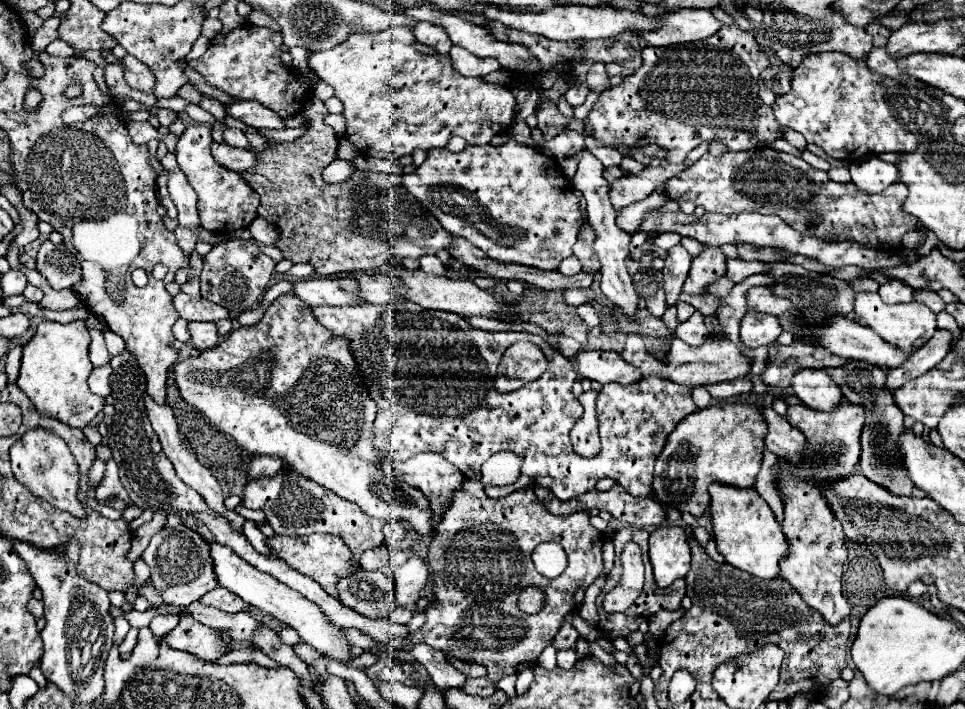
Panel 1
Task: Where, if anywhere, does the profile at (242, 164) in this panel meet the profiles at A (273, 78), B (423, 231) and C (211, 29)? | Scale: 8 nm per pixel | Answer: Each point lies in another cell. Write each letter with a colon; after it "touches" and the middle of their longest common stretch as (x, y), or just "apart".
A: apart
B: touches (255, 165)
C: apart

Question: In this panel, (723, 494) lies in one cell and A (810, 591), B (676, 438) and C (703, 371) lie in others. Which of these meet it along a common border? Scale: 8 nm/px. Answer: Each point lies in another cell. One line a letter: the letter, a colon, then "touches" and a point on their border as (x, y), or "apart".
A: touches (785, 552)
B: touches (723, 483)
C: apart

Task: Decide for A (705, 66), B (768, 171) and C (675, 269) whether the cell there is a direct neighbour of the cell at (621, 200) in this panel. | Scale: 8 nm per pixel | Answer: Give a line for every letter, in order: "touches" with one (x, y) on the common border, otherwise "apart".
A: touches (677, 162)
B: touches (676, 175)
C: apart

